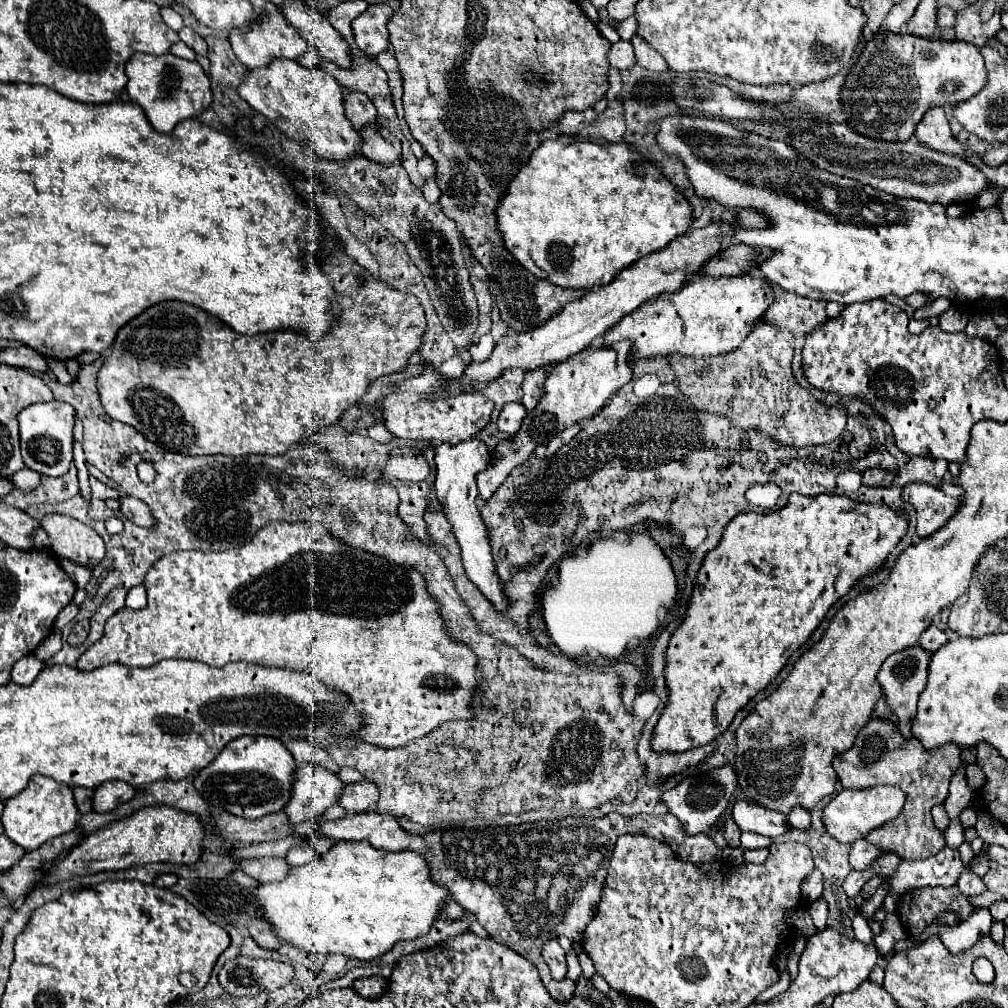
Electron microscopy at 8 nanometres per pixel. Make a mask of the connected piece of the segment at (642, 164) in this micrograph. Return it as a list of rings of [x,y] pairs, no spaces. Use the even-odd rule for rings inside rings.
[[[560,136],[556,140],[544,140],[534,154],[530,156],[530,160],[522,166],[522,170],[518,172],[518,176],[510,182],[506,196],[502,198],[500,206],[498,206],[498,226],[504,238],[506,248],[514,254],[514,258],[534,276],[544,278],[556,286],[562,288],[594,288],[594,286],[604,286],[608,282],[612,282],[620,270],[624,270],[626,266],[630,266],[632,262],[640,260],[642,256],[648,256],[650,252],[662,250],[668,242],[672,242],[676,236],[684,234],[688,230],[688,226],[692,224],[694,216],[692,216],[692,206],[688,204],[688,200],[676,190],[676,186],[646,158],[642,158],[640,152],[630,150],[626,146],[626,142],[616,142],[616,144],[608,144],[608,148],[600,142],[592,142],[592,140],[574,140],[570,142],[566,136]]]

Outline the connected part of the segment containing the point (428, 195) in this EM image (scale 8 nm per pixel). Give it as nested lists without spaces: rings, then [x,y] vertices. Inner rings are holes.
[[[428,178],[428,182],[424,184],[424,188],[422,188],[422,194],[424,194],[424,198],[428,200],[428,202],[438,202],[438,198],[440,198],[440,188],[438,188],[438,184],[436,184],[436,180],[434,178]]]

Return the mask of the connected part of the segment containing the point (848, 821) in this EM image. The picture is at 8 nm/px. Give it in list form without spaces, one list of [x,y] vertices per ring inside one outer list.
[[[876,786],[864,790],[842,790],[830,804],[824,808],[824,824],[838,842],[852,844],[862,840],[868,832],[880,828],[884,822],[896,818],[902,812],[906,794],[898,786]]]

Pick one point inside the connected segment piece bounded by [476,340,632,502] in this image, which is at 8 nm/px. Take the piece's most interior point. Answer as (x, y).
(577, 388)

